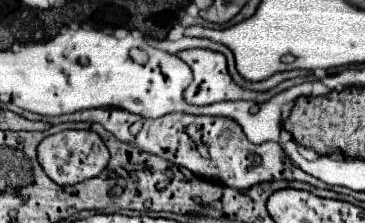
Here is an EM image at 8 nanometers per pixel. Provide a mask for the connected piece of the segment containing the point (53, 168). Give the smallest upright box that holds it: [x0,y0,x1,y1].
[37,131,109,185]

